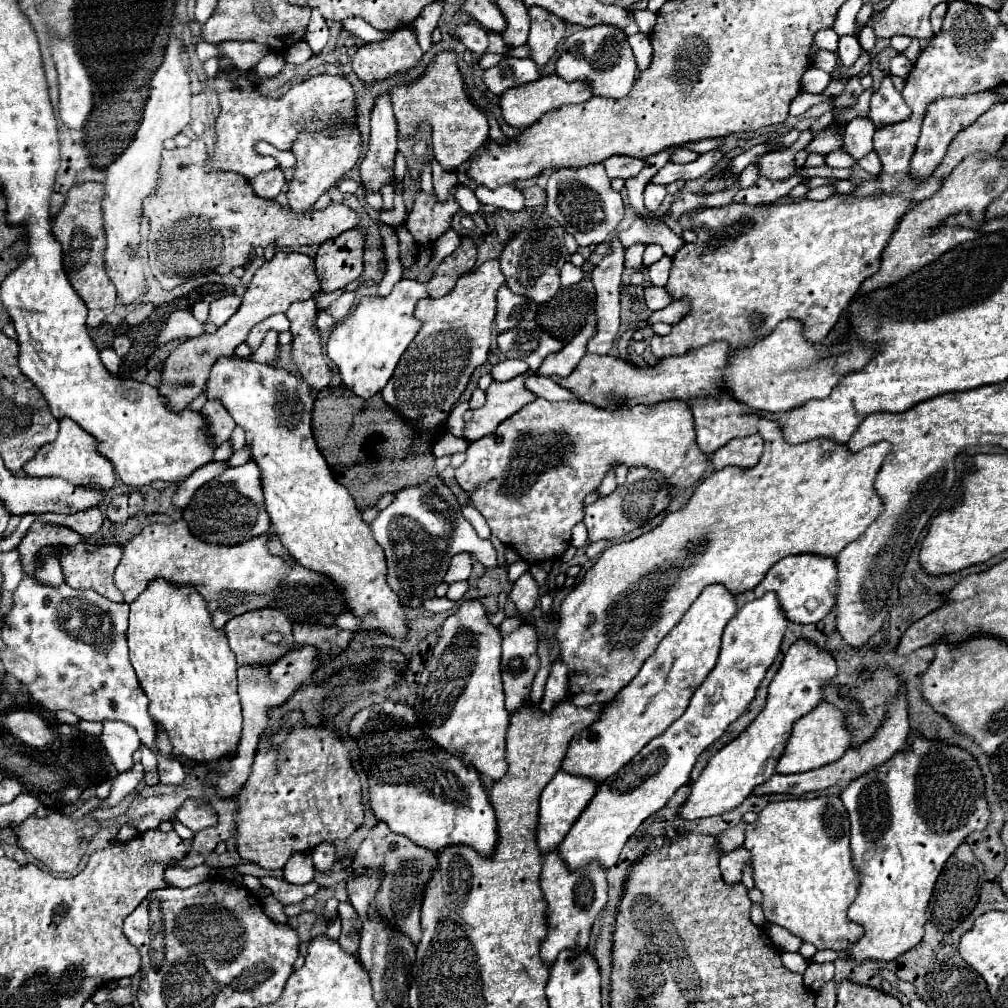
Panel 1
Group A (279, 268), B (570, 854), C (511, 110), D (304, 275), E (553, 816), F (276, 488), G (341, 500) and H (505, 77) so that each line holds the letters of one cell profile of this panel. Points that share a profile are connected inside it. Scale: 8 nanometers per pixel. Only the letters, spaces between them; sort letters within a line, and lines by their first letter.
A D
B
C
E
F G
H

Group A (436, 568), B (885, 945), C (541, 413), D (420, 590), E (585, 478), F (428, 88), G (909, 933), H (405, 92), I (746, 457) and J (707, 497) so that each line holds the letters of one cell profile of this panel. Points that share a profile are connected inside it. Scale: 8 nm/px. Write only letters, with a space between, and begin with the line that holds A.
A D
B G
C E
F H
I
J

